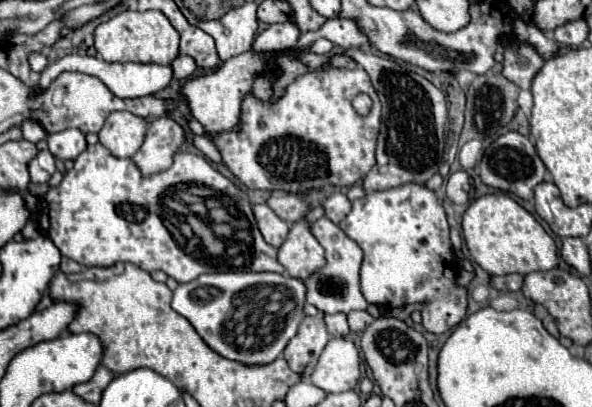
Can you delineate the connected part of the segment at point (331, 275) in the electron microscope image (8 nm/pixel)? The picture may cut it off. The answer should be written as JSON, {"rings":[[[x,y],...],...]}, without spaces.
{"rings":[[[320,217],[312,225],[314,237],[318,237],[320,245],[326,249],[326,265],[318,271],[314,271],[308,279],[304,279],[306,285],[306,301],[314,305],[320,313],[350,313],[354,309],[366,309],[368,303],[362,297],[360,291],[360,265],[362,265],[362,249],[358,243],[354,243],[338,225],[328,221],[326,217]]]}

